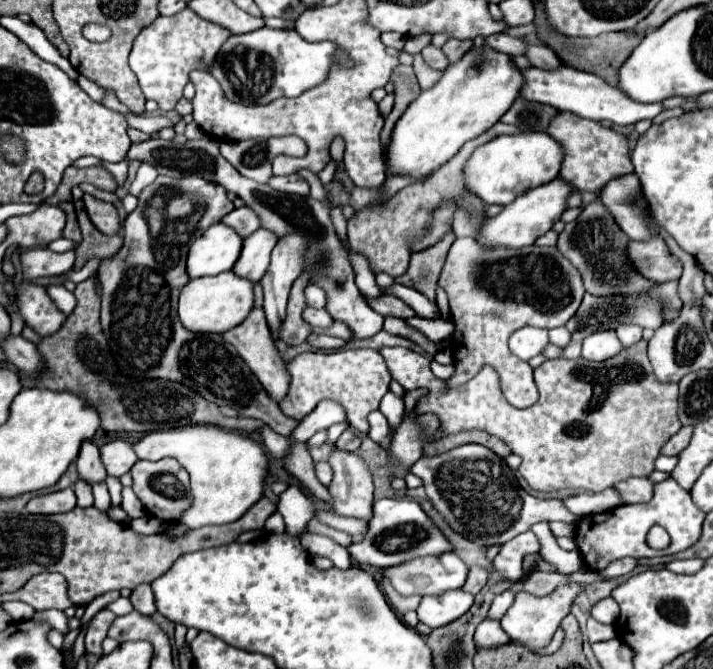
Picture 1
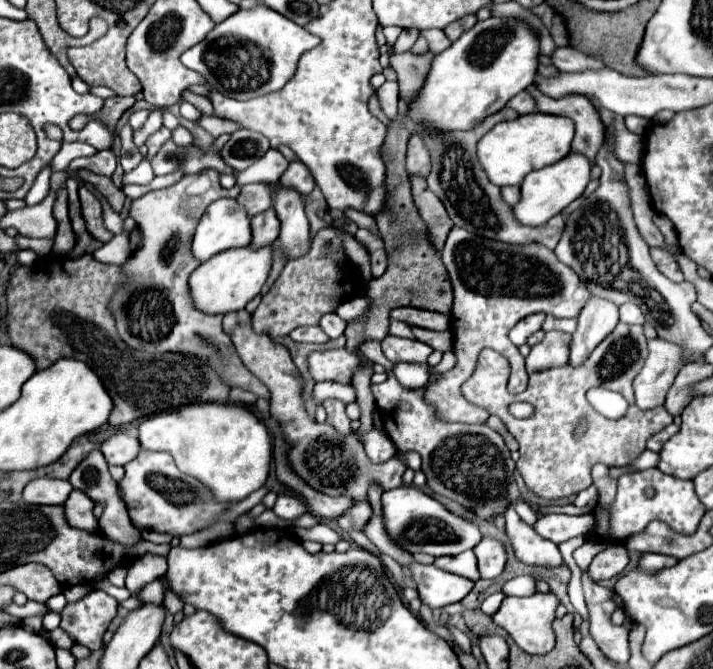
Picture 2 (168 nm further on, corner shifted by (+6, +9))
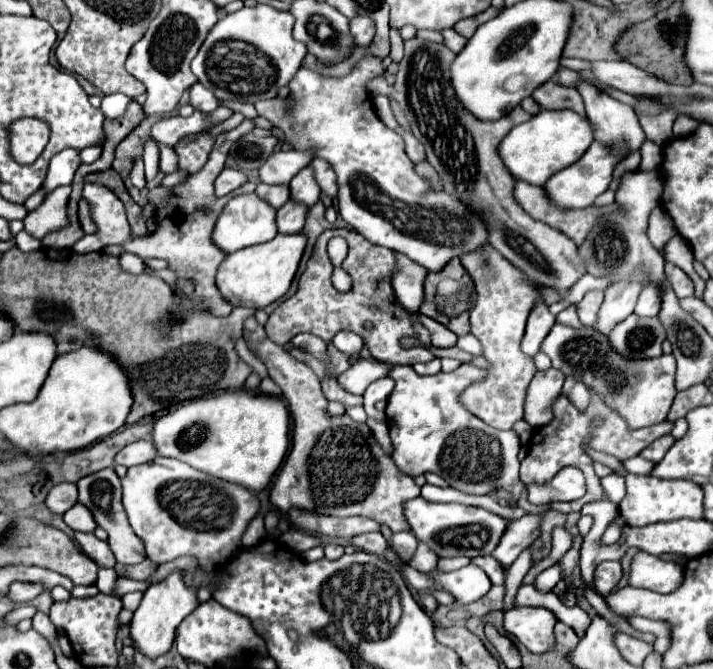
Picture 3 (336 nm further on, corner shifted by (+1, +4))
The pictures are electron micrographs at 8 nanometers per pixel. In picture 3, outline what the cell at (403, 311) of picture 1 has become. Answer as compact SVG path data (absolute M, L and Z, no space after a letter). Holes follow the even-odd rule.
M420 315L420 321L422 325L430 331L430 339L432 339L432 345L436 347L452 347L456 345L456 333L452 333L448 327L444 327L442 323L426 317L426 315Z

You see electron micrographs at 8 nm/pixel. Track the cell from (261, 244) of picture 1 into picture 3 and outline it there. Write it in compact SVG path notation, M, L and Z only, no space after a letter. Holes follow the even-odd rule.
M288 201L284 207L280 207L276 211L276 225L278 225L278 233L284 235L294 235L300 233L300 229L304 227L304 219L306 219L308 209L304 205L298 205L294 201Z

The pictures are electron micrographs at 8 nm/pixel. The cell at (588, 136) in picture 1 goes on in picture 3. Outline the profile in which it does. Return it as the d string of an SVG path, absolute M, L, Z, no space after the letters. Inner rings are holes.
M546 81L532 93L532 97L542 109L548 109L548 111L570 109L570 111L576 111L578 115L586 117L582 97L574 87L564 87L554 81Z

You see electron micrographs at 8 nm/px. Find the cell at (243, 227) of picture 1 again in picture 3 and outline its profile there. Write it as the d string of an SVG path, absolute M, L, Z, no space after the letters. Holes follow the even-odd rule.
M260 183L256 187L256 193L258 193L258 197L262 197L262 201L272 205L274 209L280 209L290 197L288 185L264 185L264 183Z

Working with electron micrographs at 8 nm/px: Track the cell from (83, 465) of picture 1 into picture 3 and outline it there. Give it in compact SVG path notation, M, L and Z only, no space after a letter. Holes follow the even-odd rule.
M102 469L98 473L90 473L86 477L82 477L78 483L78 501L82 505L86 505L96 523L106 529L108 533L108 545L116 557L118 563L124 563L124 565L136 565L136 563L142 563L146 559L146 549L144 549L144 541L132 531L130 523L128 523L128 517L126 517L126 511L122 507L122 489L120 489L120 479L118 475L114 473L114 469Z

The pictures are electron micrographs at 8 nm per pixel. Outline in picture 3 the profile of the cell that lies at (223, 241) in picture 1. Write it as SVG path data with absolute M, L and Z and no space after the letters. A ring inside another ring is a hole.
M256 193L238 195L232 201L228 201L226 207L222 209L222 213L214 225L212 241L224 253L234 253L234 251L244 249L244 247L266 243L266 241L274 239L278 233L276 223L274 223L274 215L276 215L276 211L270 205L266 205L260 197L256 197Z

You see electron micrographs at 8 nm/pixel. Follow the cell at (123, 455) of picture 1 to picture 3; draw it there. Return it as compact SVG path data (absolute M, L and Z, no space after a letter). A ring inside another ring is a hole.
M140 439L140 441L134 441L130 445L126 445L124 449L118 451L114 463L116 465L124 465L124 467L132 467L132 465L142 465L142 463L148 463L156 457L156 449L154 449L154 443L150 439Z

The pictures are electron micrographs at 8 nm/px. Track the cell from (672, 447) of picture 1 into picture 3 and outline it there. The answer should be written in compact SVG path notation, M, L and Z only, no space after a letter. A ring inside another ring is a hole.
M664 435L664 437L656 439L652 445L648 445L640 455L646 457L646 459L650 459L650 461L654 461L654 463L658 463L658 461L664 457L664 453L670 449L670 445L672 445L674 441L676 441L676 439L674 439L672 435Z

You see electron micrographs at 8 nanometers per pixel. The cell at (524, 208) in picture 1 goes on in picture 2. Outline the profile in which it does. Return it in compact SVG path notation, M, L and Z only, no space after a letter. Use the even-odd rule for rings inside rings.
M571 152L563 160L551 164L547 168L531 172L523 180L521 202L517 206L513 206L513 212L515 212L517 220L521 220L521 224L541 226L549 218L557 216L561 210L565 210L573 200L577 200L585 192L589 180L591 180L591 164L589 164L587 156L583 156L579 152Z

